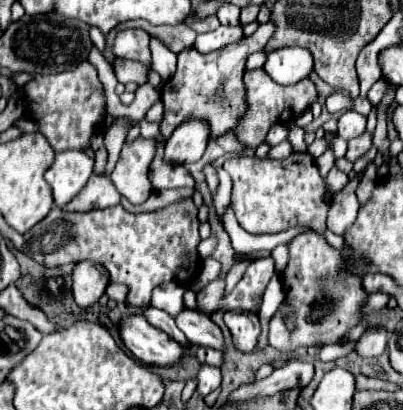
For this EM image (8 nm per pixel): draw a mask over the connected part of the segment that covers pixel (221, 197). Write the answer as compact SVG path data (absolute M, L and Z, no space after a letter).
M219 168L217 174L219 174L219 190L213 194L213 206L217 208L217 214L223 216L225 208L229 206L229 196L231 196L231 178L229 178L229 174L227 174L223 168Z

